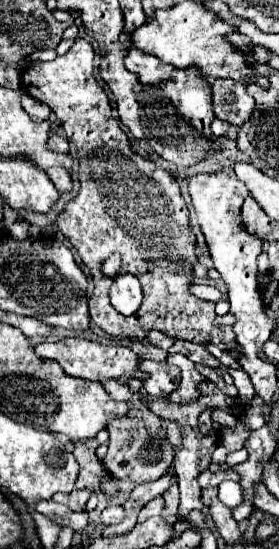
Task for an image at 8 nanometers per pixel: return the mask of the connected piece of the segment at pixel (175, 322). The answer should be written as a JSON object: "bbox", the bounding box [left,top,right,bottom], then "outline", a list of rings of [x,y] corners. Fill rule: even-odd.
{"bbox":[21,37,241,353],"outline":[[[79,37],[63,57],[47,63],[31,61],[23,69],[21,89],[51,107],[67,139],[77,147],[81,189],[59,215],[57,227],[91,269],[95,289],[89,299],[89,311],[93,323],[113,337],[145,339],[155,329],[173,339],[199,345],[215,343],[221,351],[241,353],[232,326],[213,325],[217,317],[215,303],[201,301],[189,291],[193,285],[193,267],[197,265],[195,233],[189,225],[189,211],[179,183],[171,173],[131,149],[125,131],[113,119],[107,93],[93,75],[91,43]],[[111,253],[117,253],[121,259],[119,275],[131,273],[143,287],[143,305],[131,317],[123,317],[109,303],[113,277],[105,277],[101,265]]]}

